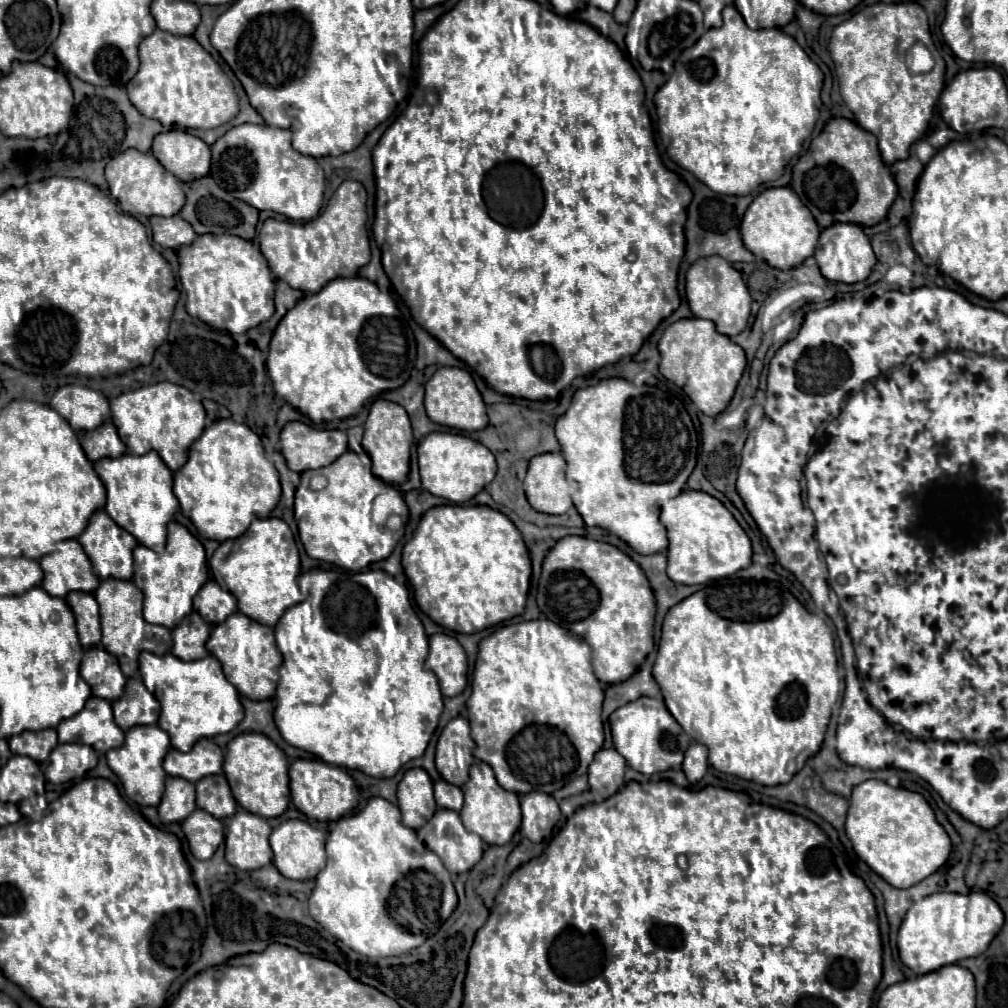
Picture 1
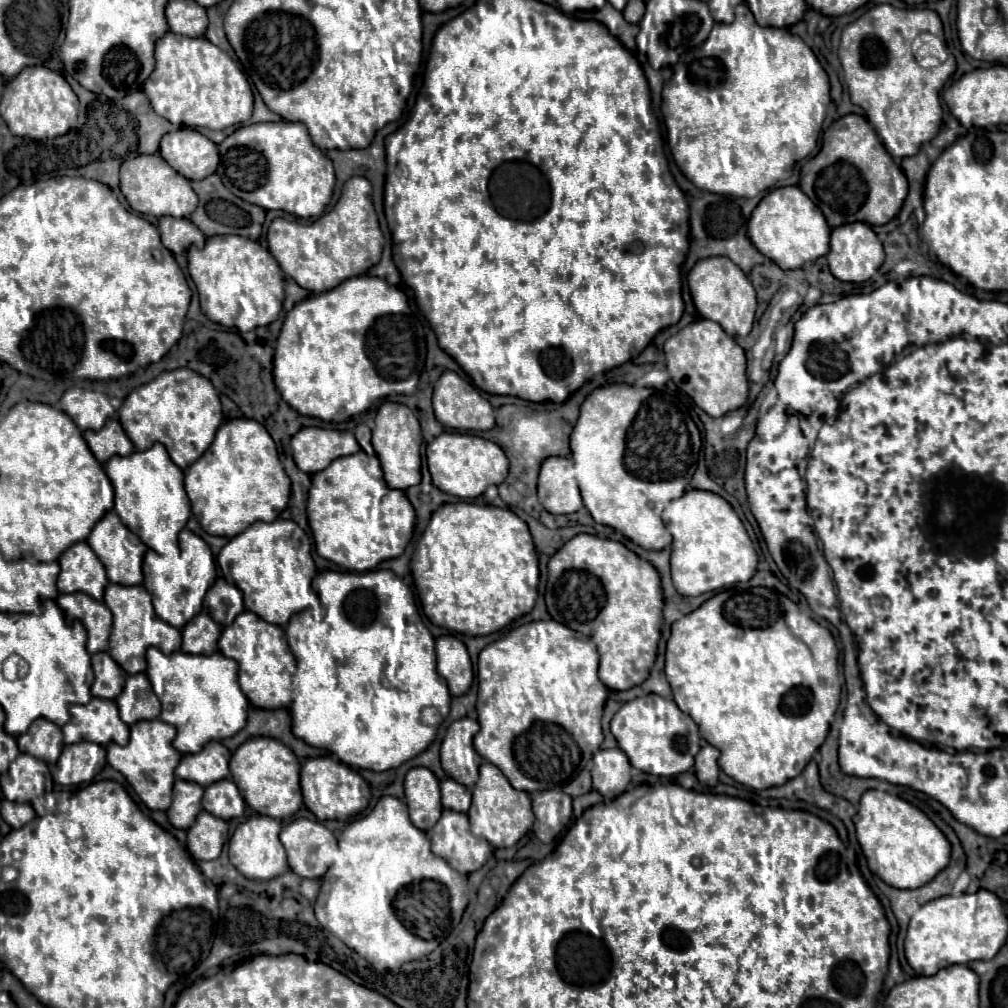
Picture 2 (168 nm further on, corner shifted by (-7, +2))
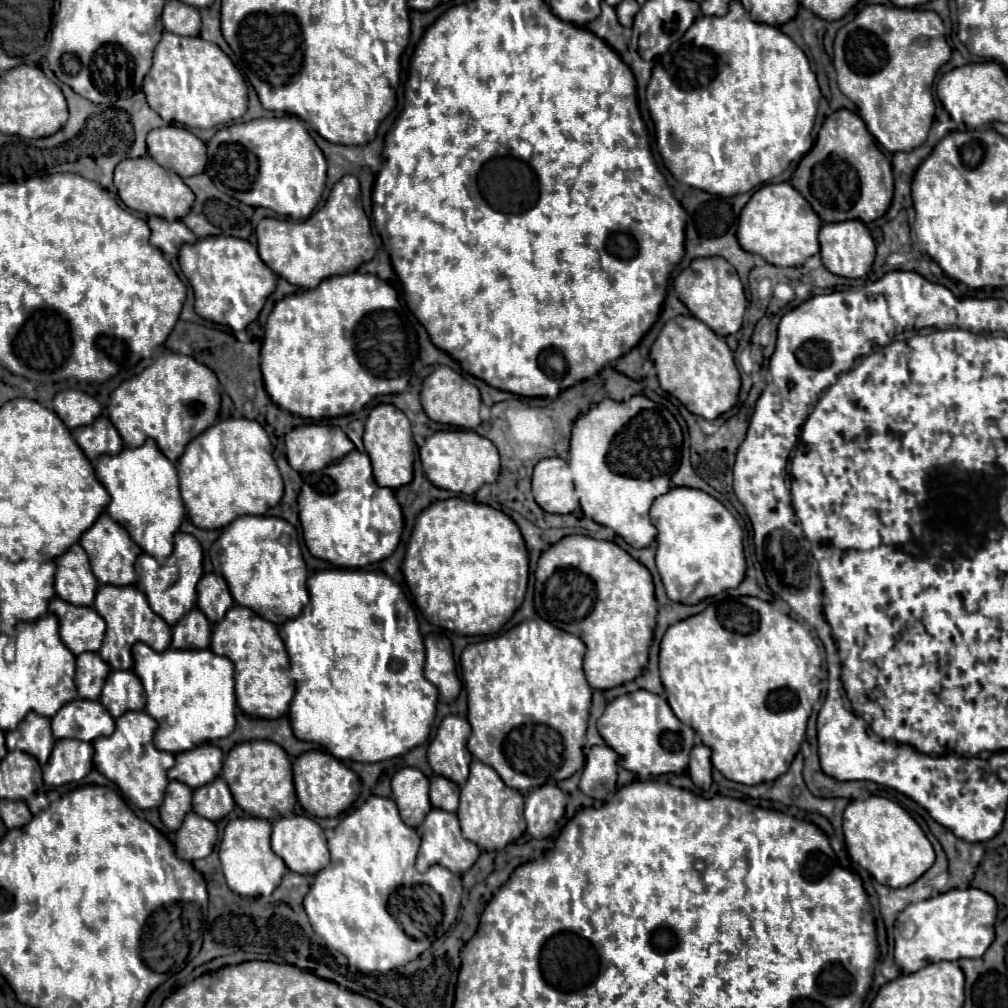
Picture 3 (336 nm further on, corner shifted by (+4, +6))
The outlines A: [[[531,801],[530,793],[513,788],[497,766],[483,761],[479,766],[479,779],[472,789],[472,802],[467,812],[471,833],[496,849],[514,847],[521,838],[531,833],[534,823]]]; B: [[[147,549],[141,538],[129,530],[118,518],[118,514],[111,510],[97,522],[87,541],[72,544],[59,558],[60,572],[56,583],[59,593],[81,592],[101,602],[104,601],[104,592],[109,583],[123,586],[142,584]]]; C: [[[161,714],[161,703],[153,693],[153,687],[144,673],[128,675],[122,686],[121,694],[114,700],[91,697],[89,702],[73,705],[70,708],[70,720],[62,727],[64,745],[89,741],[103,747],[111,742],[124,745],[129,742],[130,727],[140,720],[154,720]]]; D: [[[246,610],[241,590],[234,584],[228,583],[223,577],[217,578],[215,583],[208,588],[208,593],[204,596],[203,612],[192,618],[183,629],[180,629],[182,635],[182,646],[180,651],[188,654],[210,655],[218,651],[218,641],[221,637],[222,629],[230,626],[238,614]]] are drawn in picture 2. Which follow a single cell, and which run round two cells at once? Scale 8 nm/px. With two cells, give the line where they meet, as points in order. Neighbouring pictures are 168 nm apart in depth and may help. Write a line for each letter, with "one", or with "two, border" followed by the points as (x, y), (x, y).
A: one
B: two, border (87, 541), (86, 543), (103, 566), (106, 578), (110, 582)
C: two, border (114, 700), (120, 719), (130, 726)
D: two, border (203, 612), (213, 619), (223, 627)

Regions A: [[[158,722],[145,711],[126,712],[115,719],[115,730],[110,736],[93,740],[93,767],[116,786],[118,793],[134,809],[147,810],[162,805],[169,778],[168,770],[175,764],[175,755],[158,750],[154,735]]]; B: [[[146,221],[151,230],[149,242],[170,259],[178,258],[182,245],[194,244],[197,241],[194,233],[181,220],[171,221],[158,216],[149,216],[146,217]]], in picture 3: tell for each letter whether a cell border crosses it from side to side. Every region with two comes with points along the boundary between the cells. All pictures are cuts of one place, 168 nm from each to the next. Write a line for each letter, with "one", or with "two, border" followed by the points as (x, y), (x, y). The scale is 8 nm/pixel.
A: one
B: one

